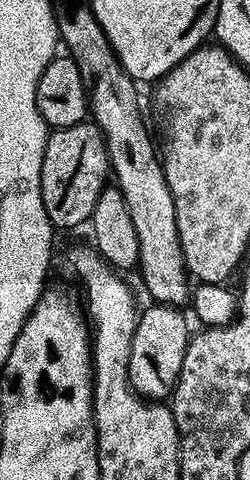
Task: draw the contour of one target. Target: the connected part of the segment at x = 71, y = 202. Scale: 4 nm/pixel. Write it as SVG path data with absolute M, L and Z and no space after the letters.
M85 122L49 131L40 177L42 202L53 229L87 225L92 218L94 202L98 202L110 180L108 151L104 145L104 135L97 124Z

